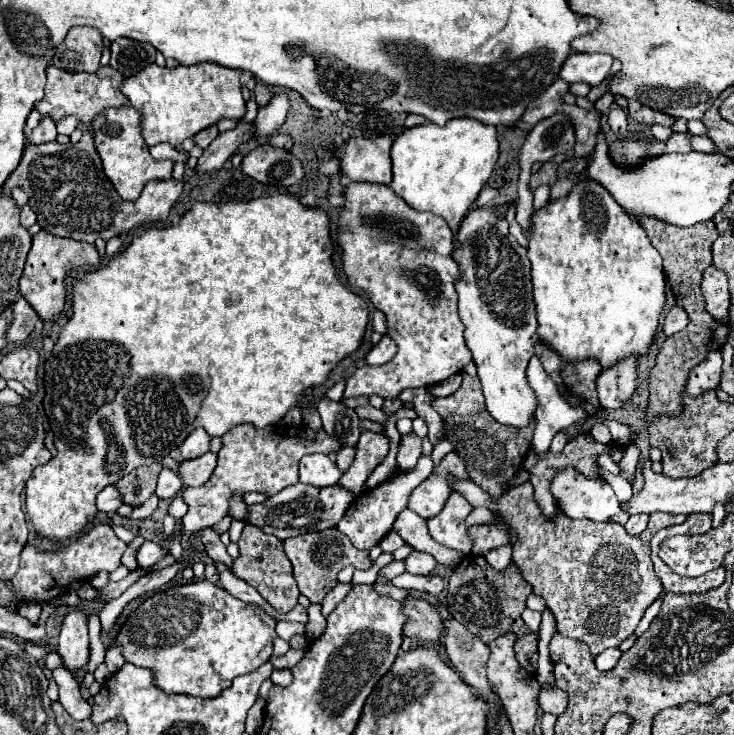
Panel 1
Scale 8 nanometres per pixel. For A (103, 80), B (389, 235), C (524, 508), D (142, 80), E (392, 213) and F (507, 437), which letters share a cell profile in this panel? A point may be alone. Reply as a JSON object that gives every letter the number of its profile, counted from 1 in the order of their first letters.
{"A":1,"B":2,"C":3,"D":4,"E":2,"F":5}

